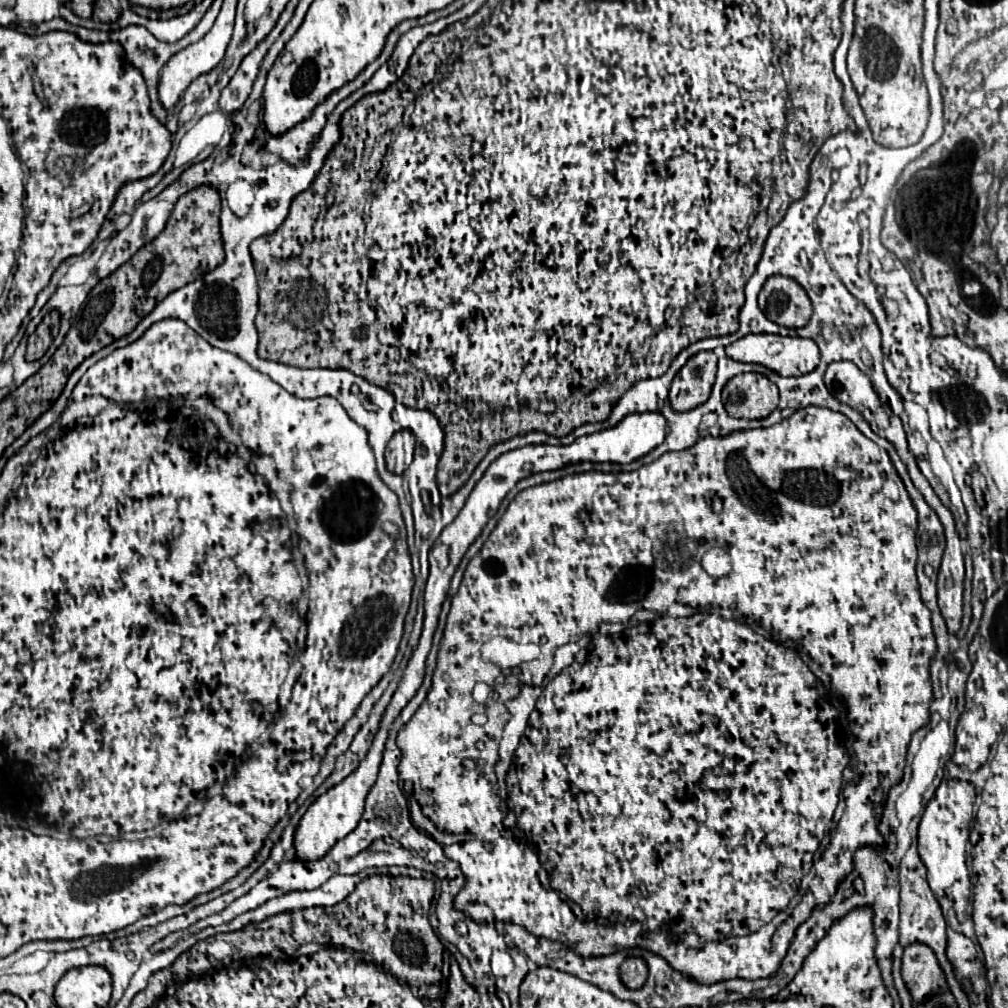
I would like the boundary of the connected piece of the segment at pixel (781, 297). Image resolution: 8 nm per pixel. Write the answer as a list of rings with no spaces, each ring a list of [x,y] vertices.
[[[771,275],[759,293],[761,311],[785,327],[805,327],[811,317],[811,299],[805,289],[791,277]]]

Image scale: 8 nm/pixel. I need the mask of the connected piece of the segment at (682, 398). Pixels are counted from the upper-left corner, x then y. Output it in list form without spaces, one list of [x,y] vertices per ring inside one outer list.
[[[699,351],[689,357],[671,383],[669,401],[675,411],[689,411],[709,399],[715,383],[717,357],[713,351]]]

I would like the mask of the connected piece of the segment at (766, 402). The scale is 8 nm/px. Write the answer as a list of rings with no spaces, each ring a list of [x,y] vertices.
[[[739,373],[723,387],[723,405],[731,417],[763,419],[777,403],[777,385],[761,373]]]

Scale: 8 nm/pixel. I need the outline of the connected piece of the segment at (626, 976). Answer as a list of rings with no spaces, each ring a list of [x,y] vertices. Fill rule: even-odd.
[[[627,957],[619,967],[619,973],[621,973],[621,981],[629,989],[639,989],[647,979],[647,963],[641,957]]]

